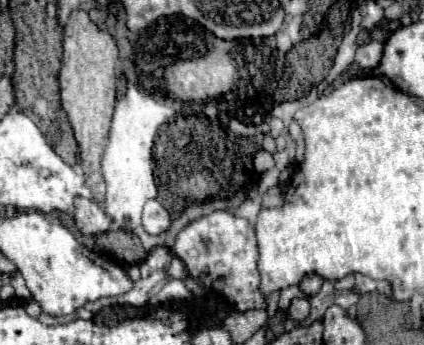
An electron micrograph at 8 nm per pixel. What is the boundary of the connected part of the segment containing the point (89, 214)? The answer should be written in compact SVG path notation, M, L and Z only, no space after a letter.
M79 196L75 198L75 224L83 234L99 234L109 230L111 218L95 200Z

